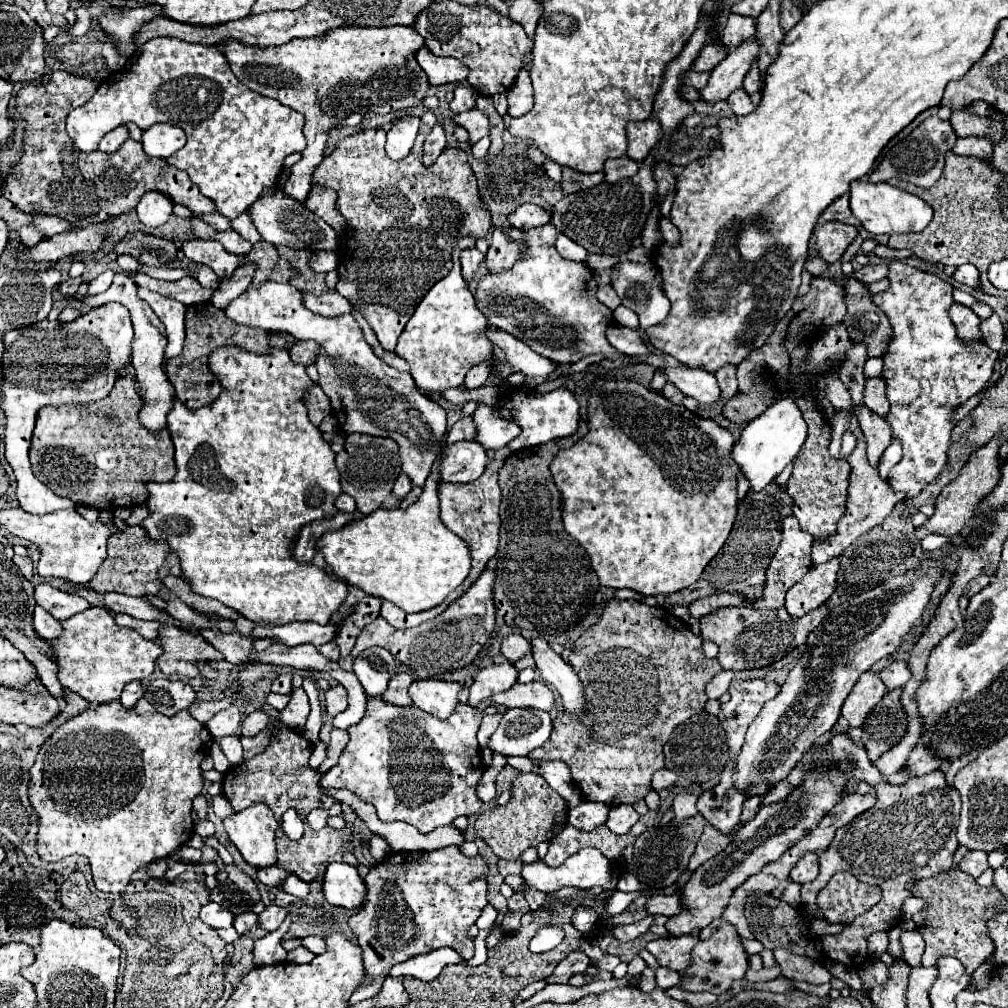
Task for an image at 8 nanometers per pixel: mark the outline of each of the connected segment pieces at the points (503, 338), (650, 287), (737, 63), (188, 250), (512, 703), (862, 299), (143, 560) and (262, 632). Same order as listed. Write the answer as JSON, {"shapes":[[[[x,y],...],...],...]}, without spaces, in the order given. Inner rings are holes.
{"shapes":[[[[487,328],[485,330],[485,336],[503,350],[509,366],[515,370],[515,372],[523,372],[525,374],[525,386],[529,388],[535,388],[537,384],[545,382],[547,380],[547,374],[551,374],[557,366],[543,358],[541,354],[533,352],[527,344],[519,342],[515,336],[503,332],[503,330],[495,330],[495,328]]],[[[621,262],[611,268],[611,286],[615,288],[617,296],[621,298],[621,304],[631,308],[639,316],[639,328],[647,330],[659,322],[663,322],[669,314],[669,300],[661,292],[661,276],[655,276],[653,264],[637,264],[637,262]]],[[[747,40],[727,54],[727,58],[711,72],[707,86],[699,92],[701,100],[715,104],[727,100],[729,94],[743,84],[745,74],[751,68],[751,62],[759,56],[759,42]]],[[[197,238],[185,240],[181,244],[181,250],[191,262],[209,266],[219,278],[231,276],[231,272],[235,272],[235,268],[243,260],[243,256],[235,256],[235,254],[225,252],[223,244],[219,244],[215,240],[197,240]]],[[[537,680],[529,684],[517,682],[509,690],[491,696],[491,700],[483,700],[483,704],[479,704],[477,708],[485,710],[487,706],[493,706],[493,704],[503,708],[503,714],[511,708],[539,708],[539,710],[551,712],[555,708],[555,696],[545,682],[537,682]]],[[[837,274],[833,280],[845,282],[843,290],[847,300],[847,316],[843,322],[847,324],[847,332],[851,332],[851,340],[867,344],[869,358],[883,356],[891,340],[891,324],[887,316],[871,302],[871,294],[865,284],[845,274]]],[[[133,526],[133,536],[119,530],[111,536],[111,540],[107,544],[107,560],[101,564],[101,568],[97,570],[97,574],[93,576],[89,586],[91,586],[91,590],[101,592],[101,594],[105,594],[105,592],[119,592],[119,594],[127,594],[127,596],[157,594],[159,588],[163,586],[157,578],[157,572],[159,572],[161,564],[165,562],[167,554],[169,554],[167,542],[147,540],[143,528]]],[[[291,622],[285,626],[271,626],[271,624],[259,624],[255,626],[253,634],[257,638],[273,638],[287,646],[297,644],[313,644],[321,646],[325,642],[331,642],[337,634],[337,626],[333,622],[321,626],[315,622]]]]}

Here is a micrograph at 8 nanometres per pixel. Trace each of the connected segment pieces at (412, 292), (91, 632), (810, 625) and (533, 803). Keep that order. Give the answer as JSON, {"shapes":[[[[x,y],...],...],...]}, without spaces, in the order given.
{"shapes":[[[[427,110],[421,116],[421,128],[415,140],[415,146],[411,154],[399,162],[393,162],[385,154],[385,132],[381,128],[369,128],[355,132],[347,138],[343,138],[337,148],[327,156],[321,166],[315,170],[313,182],[333,188],[339,196],[339,214],[347,220],[347,224],[353,224],[353,230],[357,230],[357,258],[355,258],[355,270],[351,270],[353,260],[343,258],[341,262],[341,294],[355,292],[357,296],[347,296],[349,302],[359,310],[365,320],[375,330],[381,346],[385,350],[395,350],[399,334],[403,332],[405,324],[413,316],[415,308],[423,300],[423,296],[437,284],[441,278],[445,278],[451,270],[451,252],[459,238],[463,236],[475,236],[485,238],[491,226],[489,212],[481,210],[481,196],[477,188],[477,178],[467,162],[467,154],[459,148],[445,148],[441,158],[431,166],[425,168],[421,162],[423,156],[423,142],[425,136],[431,132],[431,126],[435,126],[437,118],[431,110]]],[[[93,606],[61,620],[61,628],[61,636],[49,640],[59,666],[59,682],[87,702],[107,704],[117,700],[127,682],[151,676],[155,660],[163,654],[159,642],[147,640],[131,628],[117,626],[113,614],[103,606]]],[[[747,606],[737,608],[719,608],[699,620],[701,624],[701,640],[715,642],[719,646],[719,664],[723,670],[753,670],[767,666],[775,660],[781,660],[791,650],[805,644],[807,636],[815,630],[815,626],[827,616],[827,608],[821,606],[809,612],[803,618],[793,618],[787,614],[785,608],[779,610],[755,610]]],[[[522,774],[512,783],[511,800],[505,806],[497,806],[495,812],[483,812],[475,820],[475,834],[491,846],[497,858],[519,860],[523,850],[557,836],[567,824],[567,812],[565,800],[542,777]]]]}

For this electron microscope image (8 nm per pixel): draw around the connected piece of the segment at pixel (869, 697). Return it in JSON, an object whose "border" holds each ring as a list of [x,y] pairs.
{"border":[[[865,672],[857,680],[855,688],[851,690],[841,708],[841,714],[847,718],[849,726],[861,726],[865,716],[873,710],[873,706],[883,698],[885,692],[887,688],[879,680],[877,672]]]}

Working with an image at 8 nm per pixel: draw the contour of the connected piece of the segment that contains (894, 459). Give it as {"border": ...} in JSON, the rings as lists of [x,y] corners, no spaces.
{"border":[[[893,440],[893,444],[883,452],[883,456],[881,456],[881,462],[879,462],[879,476],[881,478],[887,478],[887,474],[889,474],[889,470],[901,460],[901,446],[899,446],[899,442],[897,440]]]}

